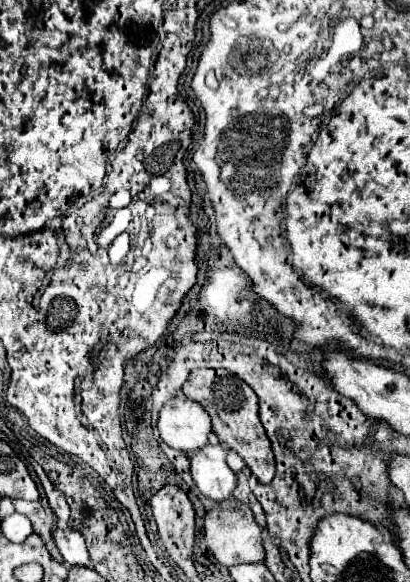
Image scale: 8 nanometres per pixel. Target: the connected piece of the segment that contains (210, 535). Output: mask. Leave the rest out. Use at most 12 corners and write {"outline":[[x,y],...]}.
{"outline":[[251,510],[207,512],[205,544],[223,566],[265,564]]}

